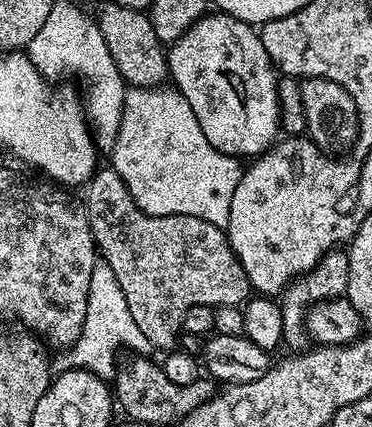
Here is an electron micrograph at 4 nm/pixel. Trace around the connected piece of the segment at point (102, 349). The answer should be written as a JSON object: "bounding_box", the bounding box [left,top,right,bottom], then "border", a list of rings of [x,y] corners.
{"bounding_box":[57,262,153,379],"border":[[[97,262],[92,271],[92,278],[88,285],[88,299],[85,305],[85,319],[80,337],[67,348],[66,357],[57,359],[59,370],[88,371],[101,379],[111,378],[117,370],[120,348],[130,349],[133,354],[147,356],[153,347],[148,337],[137,328],[136,321],[129,312],[128,301],[124,298],[124,291],[116,281],[112,269],[104,262]]]}

